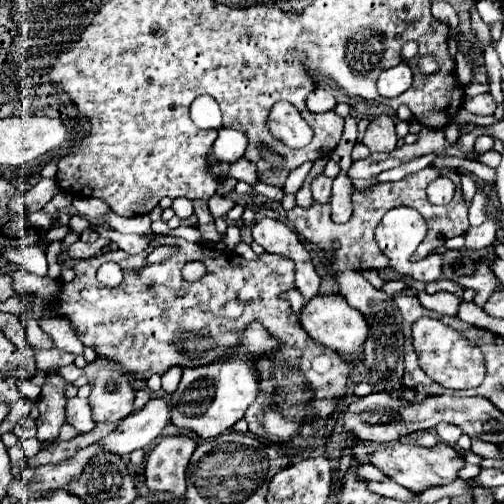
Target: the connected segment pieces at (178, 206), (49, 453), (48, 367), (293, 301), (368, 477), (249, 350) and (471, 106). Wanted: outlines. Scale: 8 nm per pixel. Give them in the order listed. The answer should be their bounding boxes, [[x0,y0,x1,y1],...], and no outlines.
[[172,199,194,219],[26,425,116,467],[32,348,75,372],[286,287,306,315],[356,463,390,481],[170,325,276,439],[462,93,496,115]]

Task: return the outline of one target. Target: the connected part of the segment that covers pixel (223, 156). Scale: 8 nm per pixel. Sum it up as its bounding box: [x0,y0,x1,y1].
[214,129,248,163]

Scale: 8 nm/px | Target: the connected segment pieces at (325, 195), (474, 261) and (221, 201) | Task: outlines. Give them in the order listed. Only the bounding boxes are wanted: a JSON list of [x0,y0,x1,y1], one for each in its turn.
[[312,175,332,203],[444,249,498,305],[208,195,234,217]]

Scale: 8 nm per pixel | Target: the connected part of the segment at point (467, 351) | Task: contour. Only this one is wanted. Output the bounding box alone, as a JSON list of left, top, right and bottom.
[412,317,486,389]

